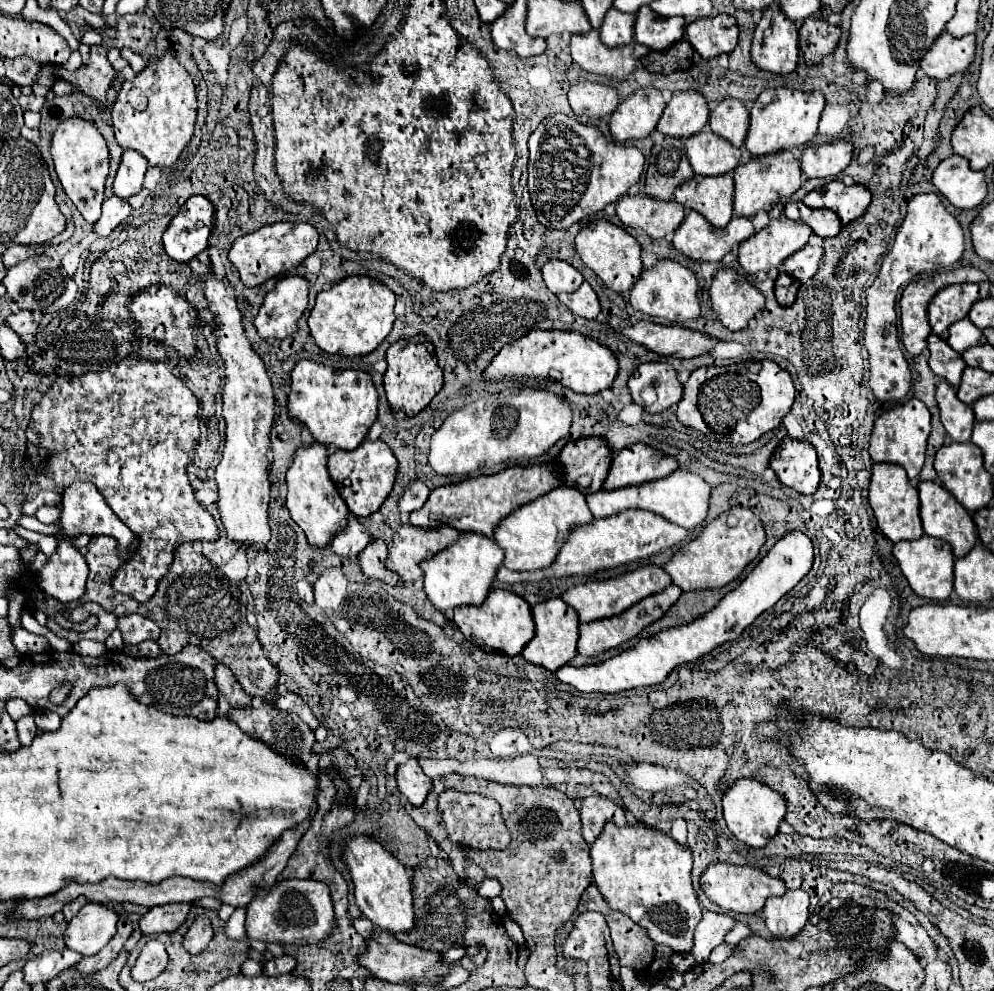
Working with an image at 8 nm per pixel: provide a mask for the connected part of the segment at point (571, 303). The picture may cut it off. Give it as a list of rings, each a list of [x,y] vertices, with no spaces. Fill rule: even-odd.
[[[587,281],[577,291],[561,293],[557,297],[565,307],[569,307],[573,311],[573,315],[579,315],[579,317],[585,317],[585,319],[595,319],[601,311],[597,295]]]

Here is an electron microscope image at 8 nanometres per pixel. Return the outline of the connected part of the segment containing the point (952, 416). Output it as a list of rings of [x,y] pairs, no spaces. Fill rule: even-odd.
[[[939,383],[935,399],[941,411],[941,423],[945,425],[953,441],[969,441],[975,425],[975,415],[969,405],[959,401],[955,389],[949,383]]]

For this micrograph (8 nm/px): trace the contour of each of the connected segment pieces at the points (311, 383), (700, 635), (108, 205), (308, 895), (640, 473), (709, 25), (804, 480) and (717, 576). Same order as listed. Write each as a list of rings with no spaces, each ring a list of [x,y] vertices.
[[[299,361],[291,371],[287,413],[305,425],[317,443],[329,449],[355,449],[365,439],[377,417],[377,391],[365,371],[337,371],[315,361]]]
[[[791,531],[783,539],[779,539],[773,549],[759,561],[759,565],[739,583],[737,589],[727,593],[717,609],[711,609],[697,621],[673,629],[665,629],[649,639],[641,639],[633,649],[623,651],[599,665],[585,665],[585,667],[561,667],[555,675],[561,683],[575,687],[581,693],[617,693],[625,689],[649,687],[663,683],[667,675],[683,665],[691,663],[715,647],[737,639],[745,627],[749,627],[763,611],[773,607],[783,595],[787,595],[809,571],[813,565],[813,543],[801,531]]]
[[[115,195],[105,199],[103,203],[103,213],[99,217],[99,221],[95,223],[95,231],[101,235],[101,237],[107,237],[117,225],[121,225],[131,213],[131,205],[125,201],[125,199],[117,199]]]
[[[285,879],[271,891],[261,891],[247,905],[247,935],[257,941],[311,945],[327,937],[333,927],[333,905],[329,887],[313,879]]]
[[[637,443],[627,449],[621,449],[613,457],[603,489],[615,491],[621,487],[643,485],[655,479],[663,479],[675,469],[677,469],[677,461],[673,457],[667,457],[649,445]]]
[[[729,15],[707,17],[701,21],[693,21],[685,29],[685,39],[703,59],[713,59],[723,53],[731,53],[737,45],[737,25]]]
[[[785,437],[771,457],[771,469],[785,487],[803,495],[811,495],[819,487],[817,455],[811,443]]]
[[[735,507],[711,521],[699,537],[683,545],[663,569],[683,591],[719,589],[743,573],[743,569],[759,555],[759,549],[765,545],[765,541],[767,537],[757,515],[751,509]]]

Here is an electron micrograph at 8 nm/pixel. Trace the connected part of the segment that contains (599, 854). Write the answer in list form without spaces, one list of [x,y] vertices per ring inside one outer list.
[[[611,821],[591,845],[593,879],[607,905],[645,927],[649,937],[677,953],[689,953],[701,907],[691,885],[693,853],[659,829],[645,825],[617,827]]]

